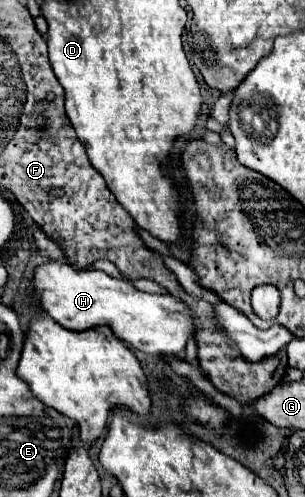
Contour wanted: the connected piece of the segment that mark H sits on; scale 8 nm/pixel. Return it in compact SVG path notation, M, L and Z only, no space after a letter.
M47 261L35 269L31 287L37 293L39 307L61 327L85 331L107 325L119 339L149 355L179 355L187 339L195 337L193 315L179 297L143 293L97 269L77 271L65 261Z

